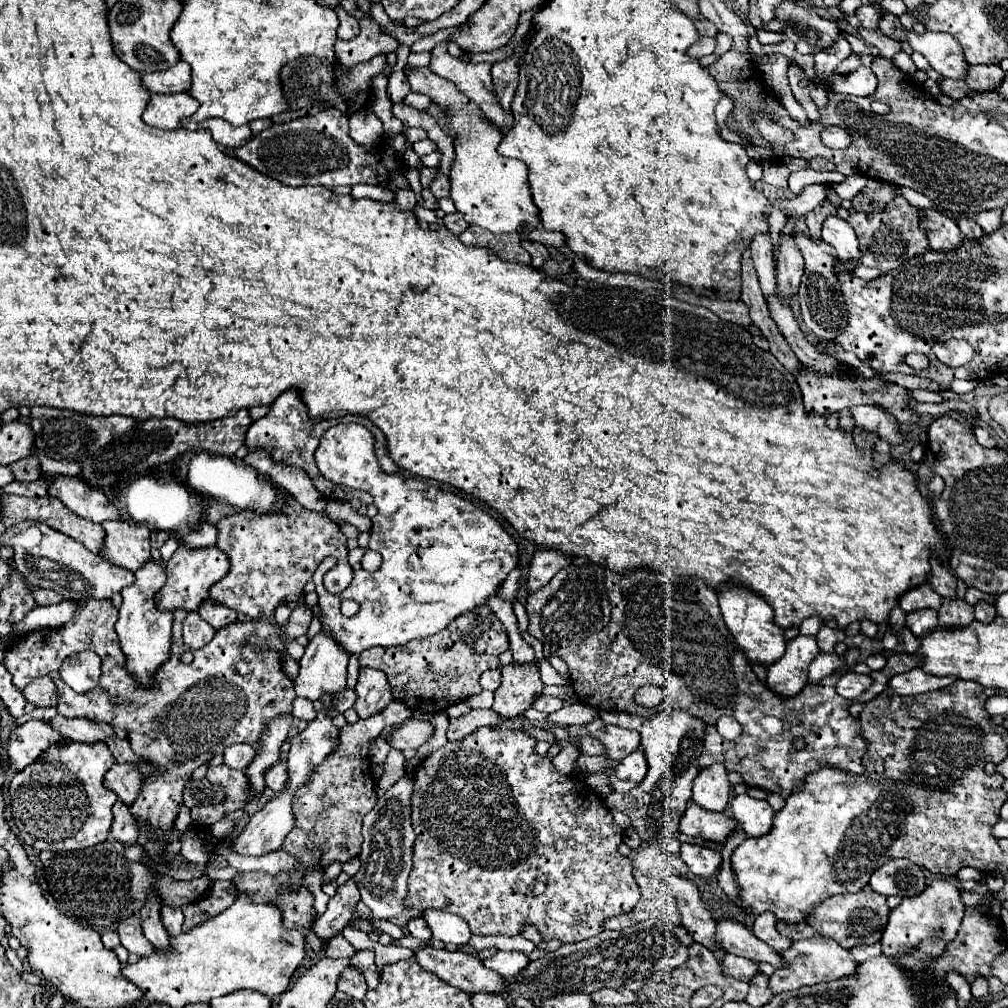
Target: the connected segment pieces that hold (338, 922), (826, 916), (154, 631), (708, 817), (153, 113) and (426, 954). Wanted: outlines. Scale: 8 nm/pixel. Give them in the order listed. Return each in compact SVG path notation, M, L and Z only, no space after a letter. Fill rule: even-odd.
M353 879L337 887L335 897L331 897L327 911L315 919L313 929L321 939L331 939L343 931L343 927L349 923L351 913L355 911L355 905L359 903L359 889Z
M869 885L863 887L857 893L843 893L843 895L835 895L827 901L823 901L819 907L815 907L803 921L799 923L783 923L779 921L779 933L799 941L799 939L807 939L815 933L825 935L835 939L843 949L851 949L853 945L871 945L877 943L887 927L887 919L889 919L889 907L887 907L887 899L879 893L875 893Z
M149 559L147 563L143 563L143 567L135 571L135 583L121 591L123 605L119 609L119 621L117 621L115 631L119 635L121 649L127 657L127 671L131 671L131 675L141 685L149 685L157 667L165 659L169 659L173 615L169 611L161 611L155 605L155 595L165 585L165 581L167 581L167 575L165 575L163 565L155 559Z
M689 801L687 811L681 817L679 831L689 837L701 837L709 841L725 841L725 837L737 827L735 819L727 817L725 813L705 811L697 803Z
M153 93L143 113L143 121L159 129L177 129L185 117L199 109L199 101L189 93Z
M427 945L417 949L413 957L417 959L417 963L421 963L423 969L437 975L445 983L459 987L465 993L475 991L503 993L503 987L507 987L505 977L497 975L495 971L487 971L483 961L461 951L435 949Z

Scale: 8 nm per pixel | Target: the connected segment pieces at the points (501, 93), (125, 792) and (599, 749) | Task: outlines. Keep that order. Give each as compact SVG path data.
M525 47L511 59L507 61L501 61L501 63L495 63L491 67L491 75L493 75L493 85L495 85L495 93L499 97L499 103L503 107L503 111L511 111L511 101L513 101L513 95L515 95L515 89L517 89L517 73L519 73L519 67L517 67L517 61L523 57L525 53Z
M115 763L107 773L105 773L105 787L117 793L117 797L131 805L143 785L143 777L139 767L135 763Z
M589 735L581 737L577 743L579 743L579 749L581 749L583 753L587 753L587 755L603 755L603 751L605 751L605 749L603 749L605 745L599 743L597 739L591 739Z

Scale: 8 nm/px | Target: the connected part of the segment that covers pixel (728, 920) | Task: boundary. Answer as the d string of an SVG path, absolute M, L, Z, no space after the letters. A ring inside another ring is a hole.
M721 917L717 921L715 943L719 947L723 947L723 951L727 951L727 953L741 955L741 957L747 957L757 963L767 961L773 967L779 967L779 963L781 963L779 953L775 953L767 943L759 941L751 931L747 931L743 927L743 923L739 923L733 917Z

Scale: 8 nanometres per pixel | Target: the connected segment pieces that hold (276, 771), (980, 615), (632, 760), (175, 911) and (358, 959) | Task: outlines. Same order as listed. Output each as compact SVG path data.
M281 759L279 763L275 763L273 767L269 767L267 771L265 771L265 785L267 787L271 787L275 793L277 791L281 791L283 789L283 785L285 785L285 781L287 781L287 767L285 767L285 761Z
M979 601L975 603L975 619L981 621L981 623L989 623L991 619L997 617L997 611L995 611L995 605L989 603L989 601Z
M641 749L629 753L625 759L619 761L619 765L615 767L615 777L623 779L623 781L635 781L641 783L645 773L647 773L647 759L643 755Z
M163 905L161 907L161 921L163 921L163 927L167 929L167 933L171 937L177 937L181 933L183 913L181 913L179 907L167 907L167 905Z
M369 949L369 951L357 951L353 957L349 957L353 967L361 967L369 989L377 989L379 987L379 973L377 973L377 967L373 963L373 957L375 957L373 949Z

